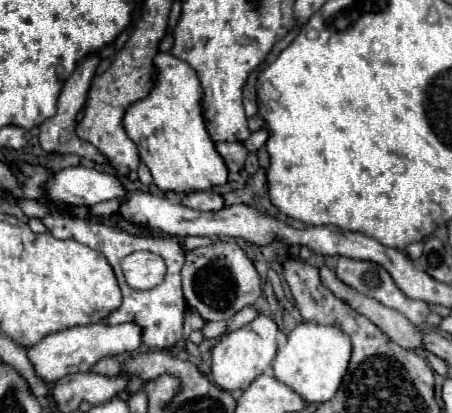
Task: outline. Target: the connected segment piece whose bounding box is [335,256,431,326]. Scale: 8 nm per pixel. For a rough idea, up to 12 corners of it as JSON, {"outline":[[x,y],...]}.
{"outline":[[339,258],[335,274],[423,326],[427,302],[407,298],[373,262]]}

